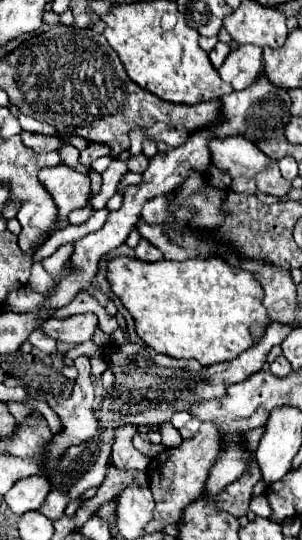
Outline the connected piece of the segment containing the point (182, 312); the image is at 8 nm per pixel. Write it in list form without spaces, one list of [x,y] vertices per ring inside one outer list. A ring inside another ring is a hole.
[[[116,256],[108,260],[106,278],[112,294],[118,296],[122,306],[132,314],[136,334],[142,338],[142,342],[152,350],[172,358],[184,358],[184,360],[194,358],[202,366],[212,366],[218,362],[232,360],[254,344],[248,330],[250,324],[270,322],[260,302],[260,298],[264,296],[264,290],[260,290],[260,284],[254,282],[252,274],[232,272],[232,268],[224,260],[214,256],[204,260],[194,258],[184,262],[168,262],[168,260],[142,262],[130,256]]]

